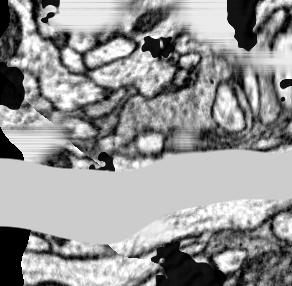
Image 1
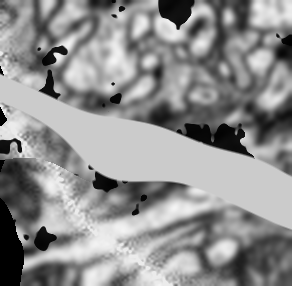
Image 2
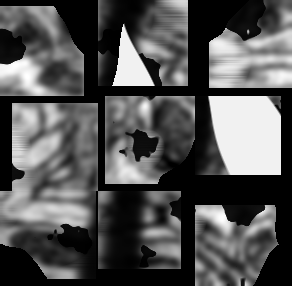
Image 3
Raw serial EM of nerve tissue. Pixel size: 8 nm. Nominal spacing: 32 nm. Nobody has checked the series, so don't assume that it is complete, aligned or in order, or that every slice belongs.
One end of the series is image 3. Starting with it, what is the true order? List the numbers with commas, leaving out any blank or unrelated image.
3, 2, 1

